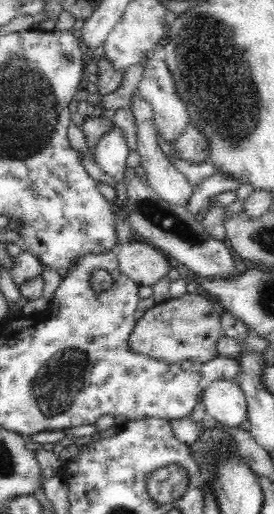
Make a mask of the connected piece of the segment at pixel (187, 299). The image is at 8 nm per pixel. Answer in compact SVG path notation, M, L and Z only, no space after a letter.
M195 292L171 298L145 311L136 321L127 337L127 346L133 354L151 357L167 364L191 361L196 366L215 359L218 355L217 342L223 335L220 325L219 305L210 297Z

